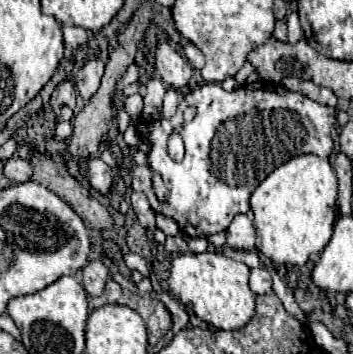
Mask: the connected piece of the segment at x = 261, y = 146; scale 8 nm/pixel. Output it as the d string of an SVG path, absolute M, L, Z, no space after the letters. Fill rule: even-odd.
M205 83L197 91L191 93L191 103L185 99L175 117L165 119L163 115L155 117L145 125L145 133L149 135L151 151L149 151L149 167L135 167L133 173L133 187L135 191L143 191L149 197L149 203L155 213L163 213L167 217L173 217L183 233L189 237L209 237L219 231L225 231L231 223L231 219L237 213L249 213L249 197L255 191L255 187L279 165L285 161L305 155L305 153L315 153L319 157L329 157L333 153L333 139L331 131L335 129L335 115L337 111L333 107L321 105L311 101L309 97L301 93L287 91L283 85L261 85L261 87L251 87L251 85L241 85L239 89L227 93L221 85ZM187 107L195 107L195 117L187 123L183 119L183 111ZM183 125L183 141L185 141L185 157L181 163L175 163L167 155L167 135L177 127ZM151 173L159 173L163 177L163 183L169 189L169 201L161 203L155 197L153 191L153 181Z

